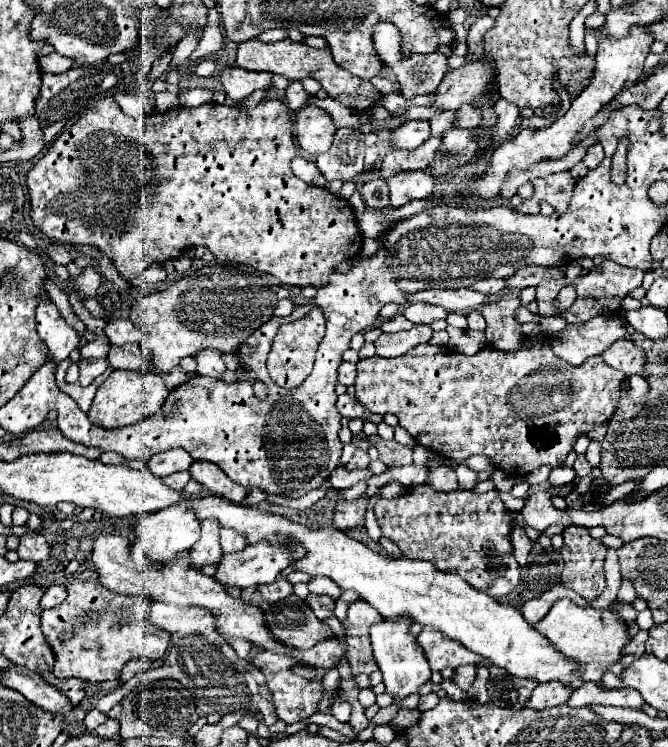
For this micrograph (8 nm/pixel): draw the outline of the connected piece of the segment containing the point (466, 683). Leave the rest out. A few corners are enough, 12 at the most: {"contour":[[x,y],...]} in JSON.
{"contour":[[459,665],[451,681],[467,691],[475,681],[473,665]]}

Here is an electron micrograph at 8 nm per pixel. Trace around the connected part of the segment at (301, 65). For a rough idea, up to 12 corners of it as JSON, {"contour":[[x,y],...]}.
{"contour":[[283,39],[241,43],[237,67],[313,77],[357,113],[381,99],[329,49]]}

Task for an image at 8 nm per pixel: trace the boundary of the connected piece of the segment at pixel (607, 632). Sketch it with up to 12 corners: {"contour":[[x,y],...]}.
{"contour":[[559,599],[535,625],[601,683],[629,629],[611,609]]}

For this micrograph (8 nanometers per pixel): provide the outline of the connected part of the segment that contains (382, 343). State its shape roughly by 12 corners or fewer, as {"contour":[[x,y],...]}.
{"contour":[[429,325],[409,331],[381,333],[375,341],[379,357],[399,357],[407,349],[427,343]]}

